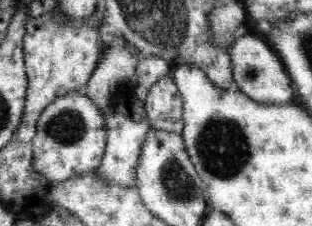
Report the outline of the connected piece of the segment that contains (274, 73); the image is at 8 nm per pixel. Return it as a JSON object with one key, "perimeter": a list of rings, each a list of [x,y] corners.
{"perimeter":[[[247,33],[229,47],[229,53],[234,83],[251,100],[260,104],[282,104],[289,103],[293,99],[293,87],[291,87],[292,81],[289,74],[279,55],[264,37],[256,37],[252,33]]]}

